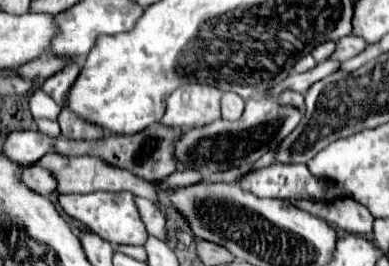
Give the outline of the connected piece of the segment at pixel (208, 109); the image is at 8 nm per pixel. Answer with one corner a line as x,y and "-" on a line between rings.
189,84
177,88
167,98
167,112
161,118
169,128
199,128
221,118
219,90
207,84

